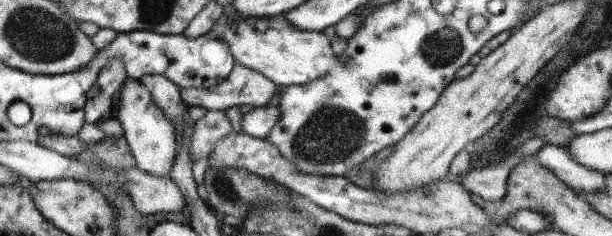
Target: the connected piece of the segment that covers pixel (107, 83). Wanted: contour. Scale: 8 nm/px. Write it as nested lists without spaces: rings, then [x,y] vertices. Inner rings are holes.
[[[115,57],[109,65],[105,65],[97,77],[97,97],[91,97],[85,101],[83,105],[83,115],[85,115],[85,123],[93,123],[97,125],[99,119],[109,111],[113,109],[115,105],[115,97],[119,93],[119,89],[123,87],[123,81],[127,79],[125,75],[125,69],[123,69],[123,63]]]

